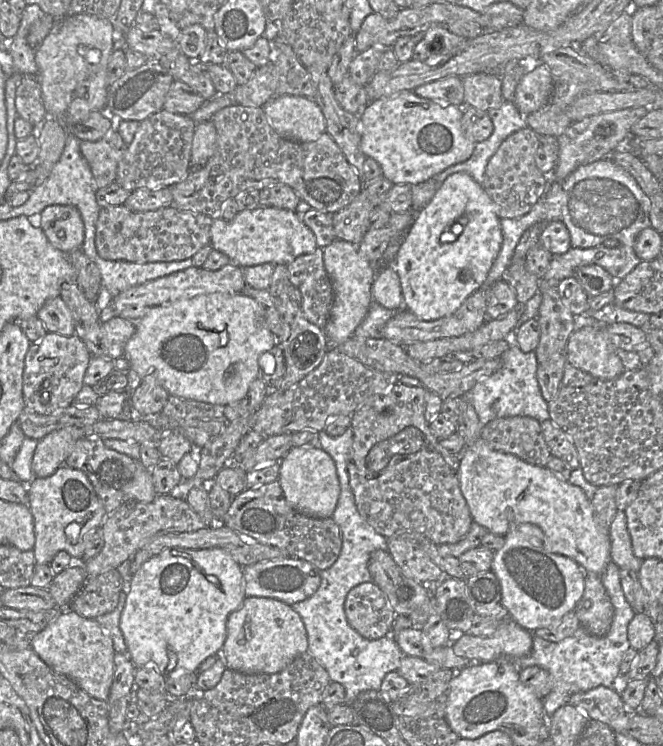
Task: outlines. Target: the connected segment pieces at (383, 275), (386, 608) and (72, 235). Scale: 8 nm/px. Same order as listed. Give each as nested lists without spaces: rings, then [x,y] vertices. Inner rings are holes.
[[[385,267],[376,274],[372,285],[372,297],[373,301],[387,309],[406,310],[403,306],[400,279],[392,268]]]
[[[373,581],[353,587],[344,606],[349,625],[364,638],[377,640],[391,635],[397,615]]]
[[[51,205],[39,215],[39,226],[49,242],[61,252],[81,249],[84,242],[84,224],[74,206]]]

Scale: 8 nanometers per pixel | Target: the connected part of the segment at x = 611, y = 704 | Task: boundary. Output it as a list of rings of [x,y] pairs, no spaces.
[[[603,685],[573,694],[568,703],[581,710],[589,719],[608,725],[613,719],[625,714],[621,695]]]

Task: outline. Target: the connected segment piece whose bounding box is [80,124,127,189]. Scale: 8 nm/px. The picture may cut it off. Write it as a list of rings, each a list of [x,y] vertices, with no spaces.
[[[116,124],[100,140],[80,142],[81,154],[90,166],[98,189],[115,182],[118,165],[126,149],[127,145],[116,130]]]

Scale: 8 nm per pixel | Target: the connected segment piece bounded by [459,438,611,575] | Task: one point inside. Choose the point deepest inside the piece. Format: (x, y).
(502, 491)

